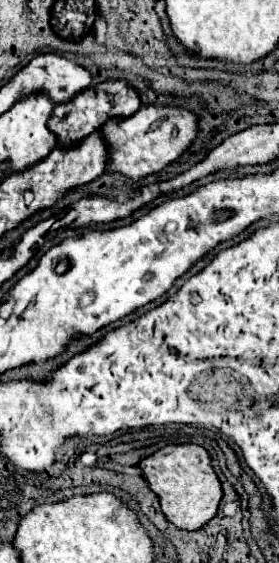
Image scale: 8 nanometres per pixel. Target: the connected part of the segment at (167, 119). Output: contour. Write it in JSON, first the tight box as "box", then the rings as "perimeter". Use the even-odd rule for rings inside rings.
{"box":[102,106,196,182],"perimeter":[[[142,106],[134,116],[122,120],[108,120],[102,126],[102,138],[108,144],[108,174],[122,174],[138,182],[150,174],[160,172],[174,162],[196,138],[196,116],[174,106]]]}

